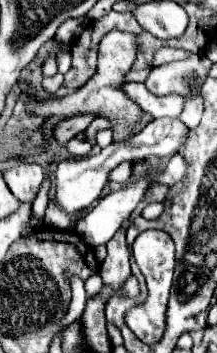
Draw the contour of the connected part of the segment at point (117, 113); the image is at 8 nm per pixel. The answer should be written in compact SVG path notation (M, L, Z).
M109 32L99 44L97 72L93 74L93 78L89 78L89 82L85 82L85 86L81 86L79 90L75 90L73 94L67 94L67 96L45 96L45 98L27 96L25 108L43 118L71 118L77 114L95 114L95 116L111 120L111 126L115 128L115 140L127 142L129 138L135 136L133 128L145 116L145 110L141 106L137 106L137 102L133 102L121 88L125 84L125 76L129 74L129 70L135 62L135 56L137 56L137 36L135 34Z

